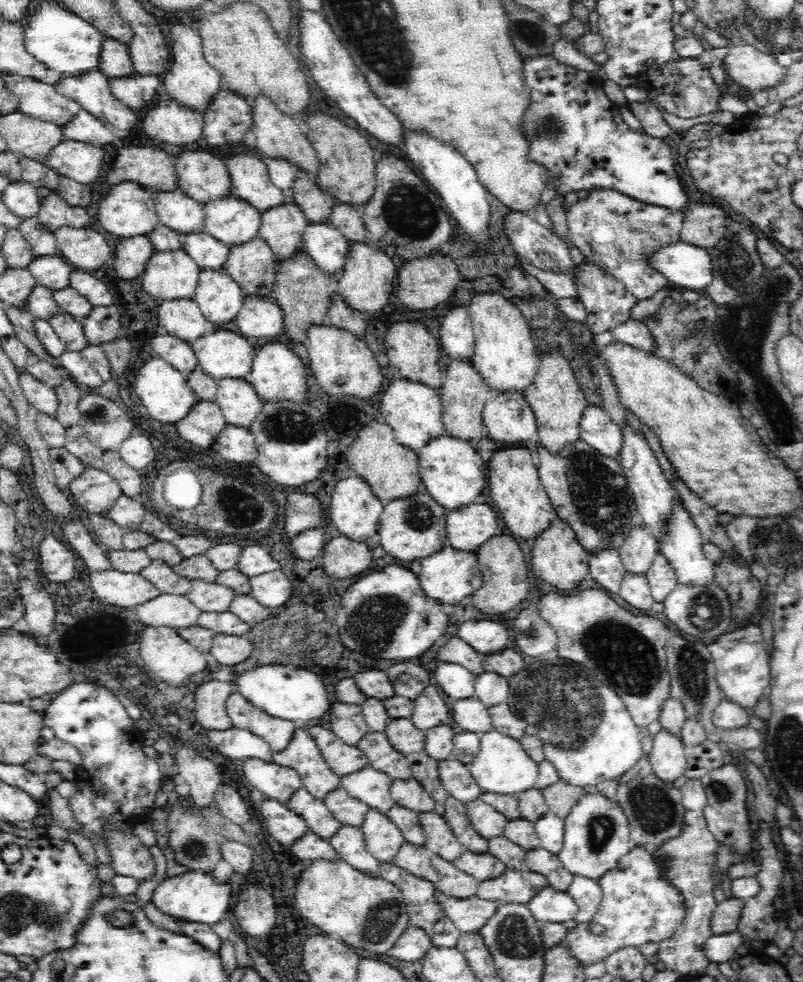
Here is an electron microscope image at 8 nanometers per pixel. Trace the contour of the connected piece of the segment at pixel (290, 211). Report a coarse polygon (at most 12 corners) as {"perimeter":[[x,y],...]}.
{"perimeter":[[291,199],[262,212],[258,237],[277,263],[305,250]]}

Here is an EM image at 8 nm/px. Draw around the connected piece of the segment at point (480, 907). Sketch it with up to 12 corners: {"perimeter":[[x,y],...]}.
{"perimeter":[[478,896],[436,900],[461,932],[479,932],[500,905]]}

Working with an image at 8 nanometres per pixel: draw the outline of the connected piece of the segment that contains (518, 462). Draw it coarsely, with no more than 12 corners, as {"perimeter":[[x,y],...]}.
{"perimeter":[[502,445],[488,486],[517,539],[532,539],[556,517],[521,445]]}

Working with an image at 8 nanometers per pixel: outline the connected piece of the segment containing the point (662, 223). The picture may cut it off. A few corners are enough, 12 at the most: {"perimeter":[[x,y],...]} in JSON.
{"perimeter":[[583,193],[567,234],[641,301],[670,287],[645,254],[680,241],[683,209]]}

